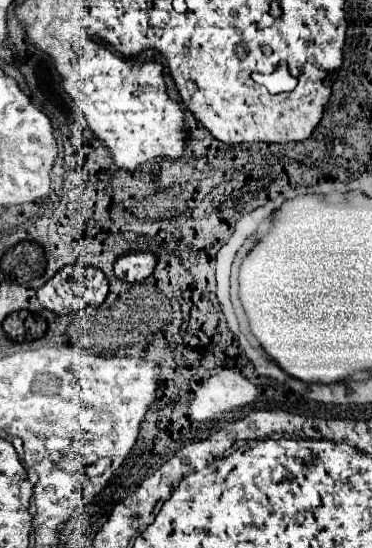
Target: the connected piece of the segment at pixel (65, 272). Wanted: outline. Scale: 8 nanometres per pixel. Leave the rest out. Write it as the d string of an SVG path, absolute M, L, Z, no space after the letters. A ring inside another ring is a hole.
M63 267L57 275L53 275L39 291L39 303L57 313L71 315L77 313L77 307L83 303L103 303L109 293L107 277L95 267Z

